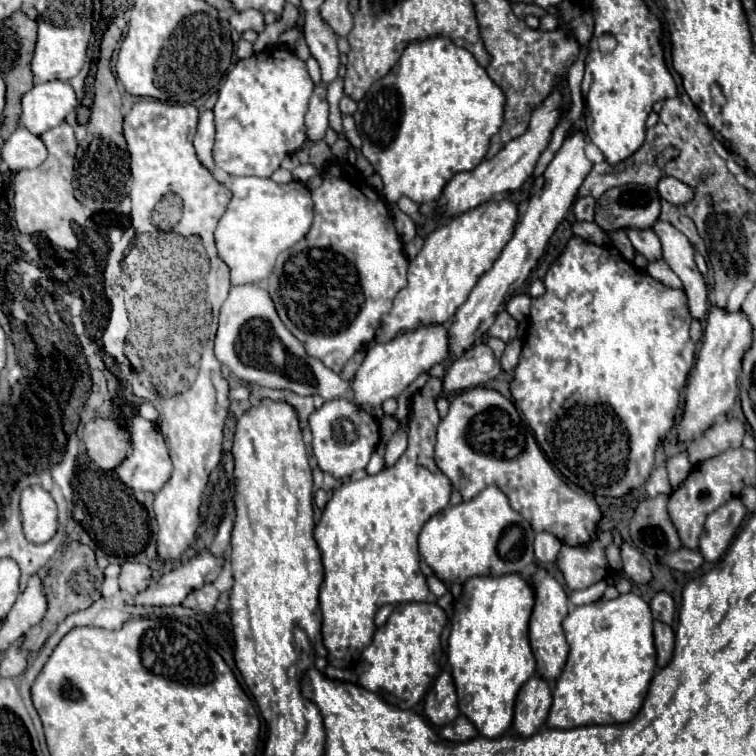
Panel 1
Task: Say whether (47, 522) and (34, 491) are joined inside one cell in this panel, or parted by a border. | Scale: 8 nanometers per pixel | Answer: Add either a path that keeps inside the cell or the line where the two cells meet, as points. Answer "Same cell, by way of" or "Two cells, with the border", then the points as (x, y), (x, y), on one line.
Same cell, by way of (38, 506)

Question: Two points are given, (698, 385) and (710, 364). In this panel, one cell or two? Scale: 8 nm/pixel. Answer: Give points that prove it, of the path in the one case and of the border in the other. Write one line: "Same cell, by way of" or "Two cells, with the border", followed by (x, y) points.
Same cell, by way of (704, 372)

